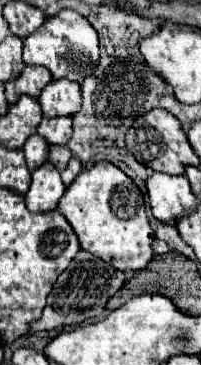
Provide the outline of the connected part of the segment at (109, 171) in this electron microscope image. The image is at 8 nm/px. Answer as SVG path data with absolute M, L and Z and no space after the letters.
M101 161L81 171L59 201L61 215L79 237L81 249L101 257L121 271L139 271L153 259L151 241L155 237L139 187L113 163Z

